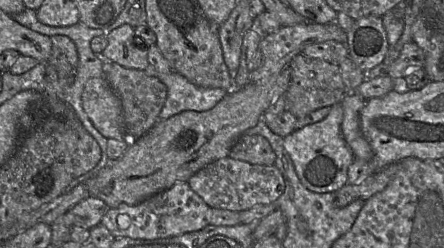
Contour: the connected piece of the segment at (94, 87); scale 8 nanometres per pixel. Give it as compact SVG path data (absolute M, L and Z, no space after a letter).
M106 77L90 78L82 92L82 107L94 127L107 139L124 139L122 107Z

